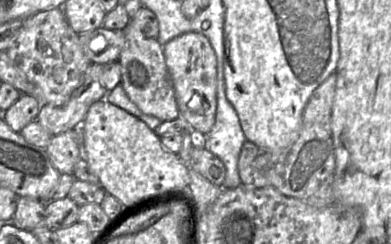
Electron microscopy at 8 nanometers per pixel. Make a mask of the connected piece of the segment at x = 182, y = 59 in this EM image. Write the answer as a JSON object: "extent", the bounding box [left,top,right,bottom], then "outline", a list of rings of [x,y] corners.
{"extent":[163,33,217,134],"outline":[[[183,33],[163,46],[166,66],[174,88],[179,115],[189,128],[208,134],[217,108],[217,60],[209,40],[201,33]]]}

